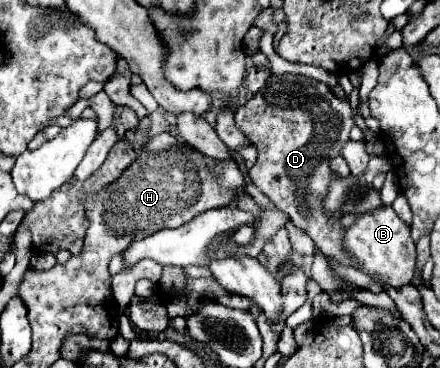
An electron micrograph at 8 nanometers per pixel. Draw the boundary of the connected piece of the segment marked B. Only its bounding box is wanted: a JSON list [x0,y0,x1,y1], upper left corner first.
[342,206,416,290]

